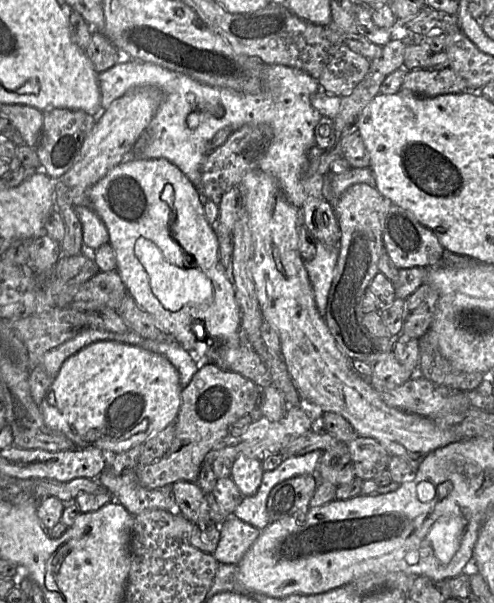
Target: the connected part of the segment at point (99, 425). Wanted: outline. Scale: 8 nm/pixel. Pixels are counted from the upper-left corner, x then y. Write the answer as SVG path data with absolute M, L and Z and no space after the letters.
M98 341L81 349L74 355L67 358L62 364L57 375L52 379L40 405L40 411L44 422L50 428L62 432L75 445L76 449L85 449L88 447L98 448L103 451L106 457L113 457L115 454L125 452L130 448L143 445L147 439L174 423L180 408L180 394L182 386L179 380L179 374L174 366L162 355L148 351L138 346L124 344L116 341Z

